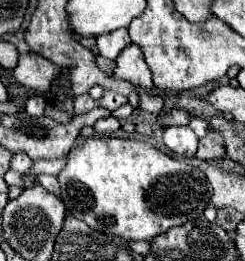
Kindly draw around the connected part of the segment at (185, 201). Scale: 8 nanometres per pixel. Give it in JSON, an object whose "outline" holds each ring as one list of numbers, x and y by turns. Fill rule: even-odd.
{"outline":[[116,137,90,139,72,147,58,181,70,215,126,241,152,241,170,227,198,219,212,195,202,169,176,161,150,143]]}

